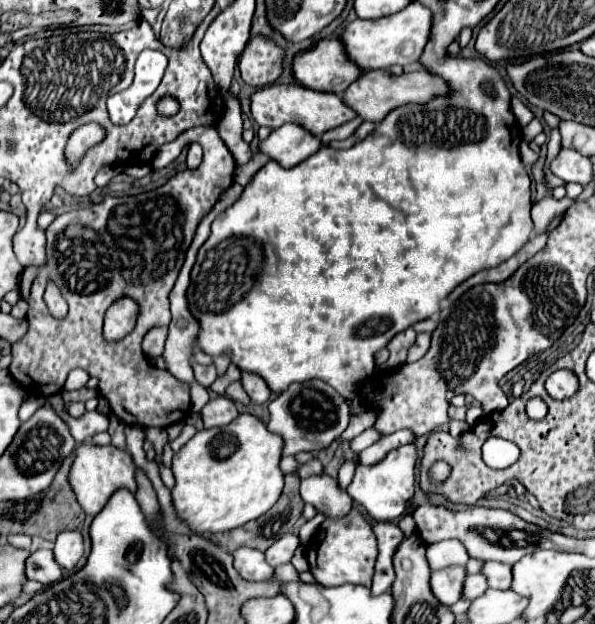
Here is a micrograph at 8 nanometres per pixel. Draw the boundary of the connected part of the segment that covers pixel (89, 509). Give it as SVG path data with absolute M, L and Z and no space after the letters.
M84 443L82 447L76 449L76 459L70 471L70 485L74 487L76 499L80 507L86 511L86 515L92 519L96 517L108 499L118 491L118 489L128 489L130 493L136 493L138 483L136 483L136 465L132 461L132 455L128 451L116 449L114 445L98 447L98 445L88 445Z

